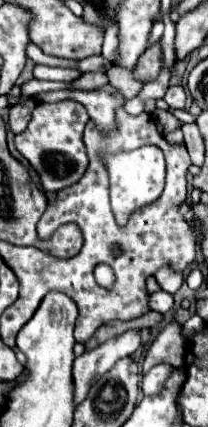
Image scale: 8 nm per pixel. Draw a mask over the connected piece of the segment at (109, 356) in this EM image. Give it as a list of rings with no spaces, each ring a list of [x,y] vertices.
[[[140,329],[124,331],[122,335],[116,335],[96,349],[84,351],[74,361],[74,397],[76,403],[80,403],[92,383],[96,383],[118,359],[132,355],[140,347]]]

